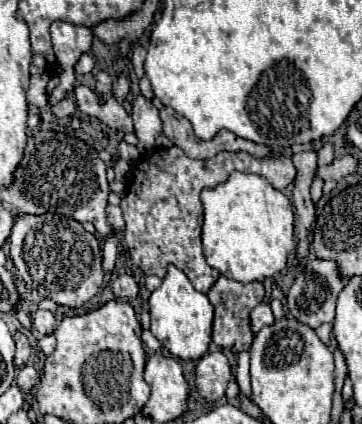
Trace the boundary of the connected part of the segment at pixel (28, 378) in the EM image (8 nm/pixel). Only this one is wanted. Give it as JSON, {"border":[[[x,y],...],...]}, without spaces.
{"border":[[[26,364],[26,366],[18,372],[18,376],[16,376],[16,384],[18,384],[18,388],[24,390],[24,392],[30,392],[30,390],[38,384],[38,380],[40,380],[40,374],[38,374],[38,370],[36,370],[34,366],[30,366],[30,364]]]}

